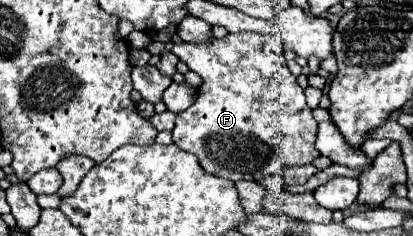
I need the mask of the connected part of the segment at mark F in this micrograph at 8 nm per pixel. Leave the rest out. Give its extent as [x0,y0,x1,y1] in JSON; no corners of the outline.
[146,32,320,182]

